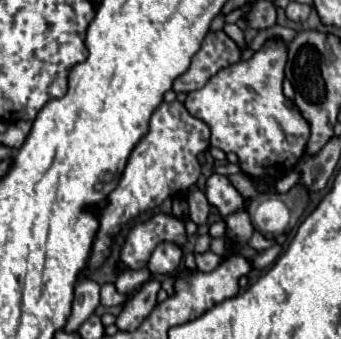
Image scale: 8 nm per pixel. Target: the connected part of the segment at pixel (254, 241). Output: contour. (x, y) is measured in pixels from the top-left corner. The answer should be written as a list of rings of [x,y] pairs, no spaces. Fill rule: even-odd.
[[[254,231],[248,244],[256,251],[262,251],[270,248],[275,244],[273,239],[267,239],[263,234],[258,231]]]

